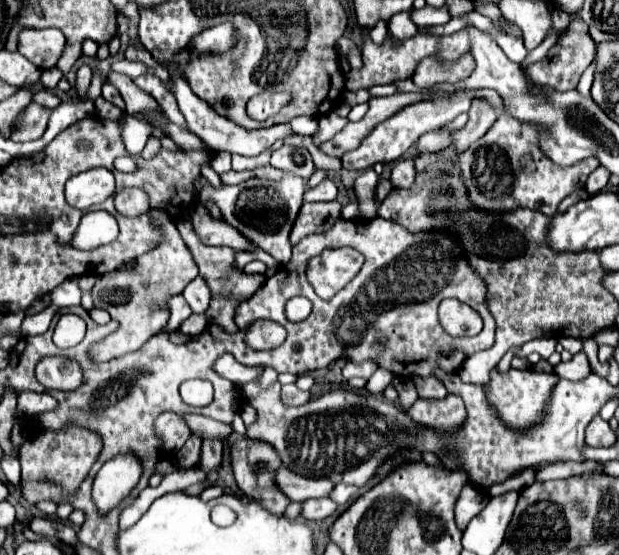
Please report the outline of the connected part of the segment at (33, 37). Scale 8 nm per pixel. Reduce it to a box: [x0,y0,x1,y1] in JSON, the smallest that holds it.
[18,28,66,70]

